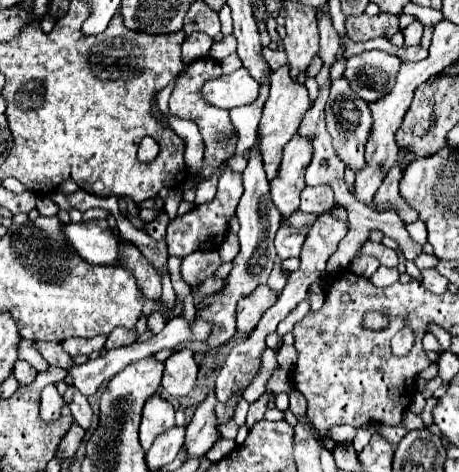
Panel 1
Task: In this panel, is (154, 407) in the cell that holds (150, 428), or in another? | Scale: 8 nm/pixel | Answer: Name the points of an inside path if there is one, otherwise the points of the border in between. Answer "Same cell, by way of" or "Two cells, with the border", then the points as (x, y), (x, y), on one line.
Same cell, by way of (156, 418)

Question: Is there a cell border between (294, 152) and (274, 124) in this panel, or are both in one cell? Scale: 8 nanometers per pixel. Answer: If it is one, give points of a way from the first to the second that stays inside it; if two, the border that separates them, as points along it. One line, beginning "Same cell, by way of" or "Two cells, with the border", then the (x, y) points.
Two cells, with the border (270, 181), (278, 177), (283, 150), (291, 141), (291, 138), (298, 133)

